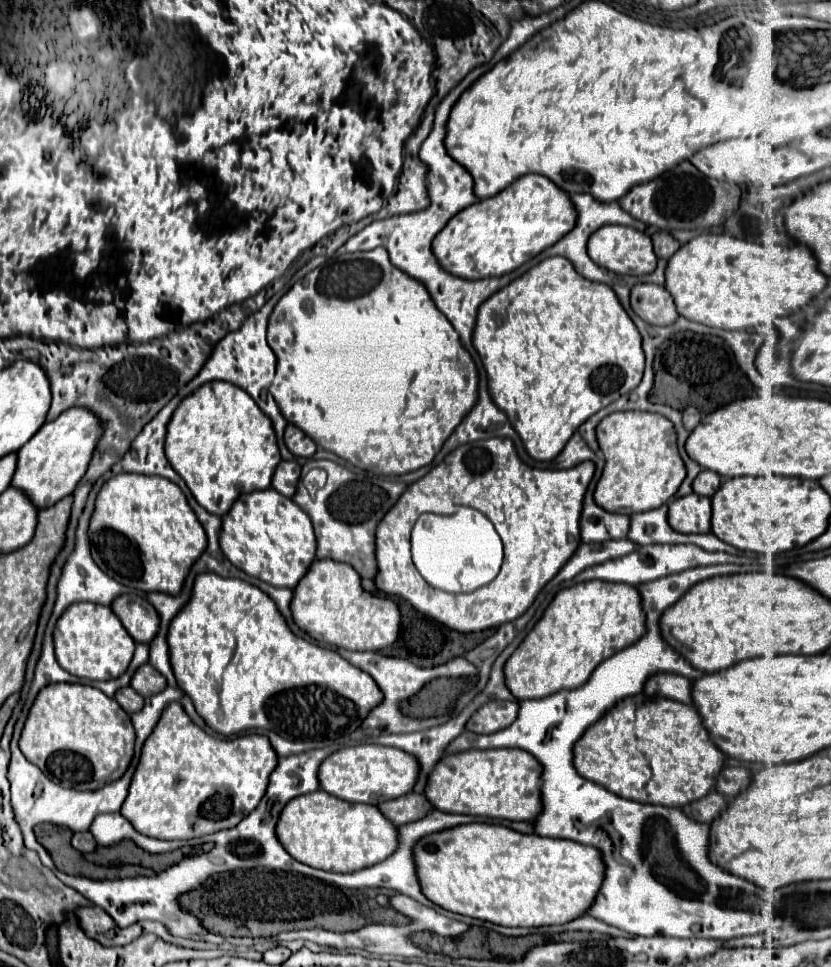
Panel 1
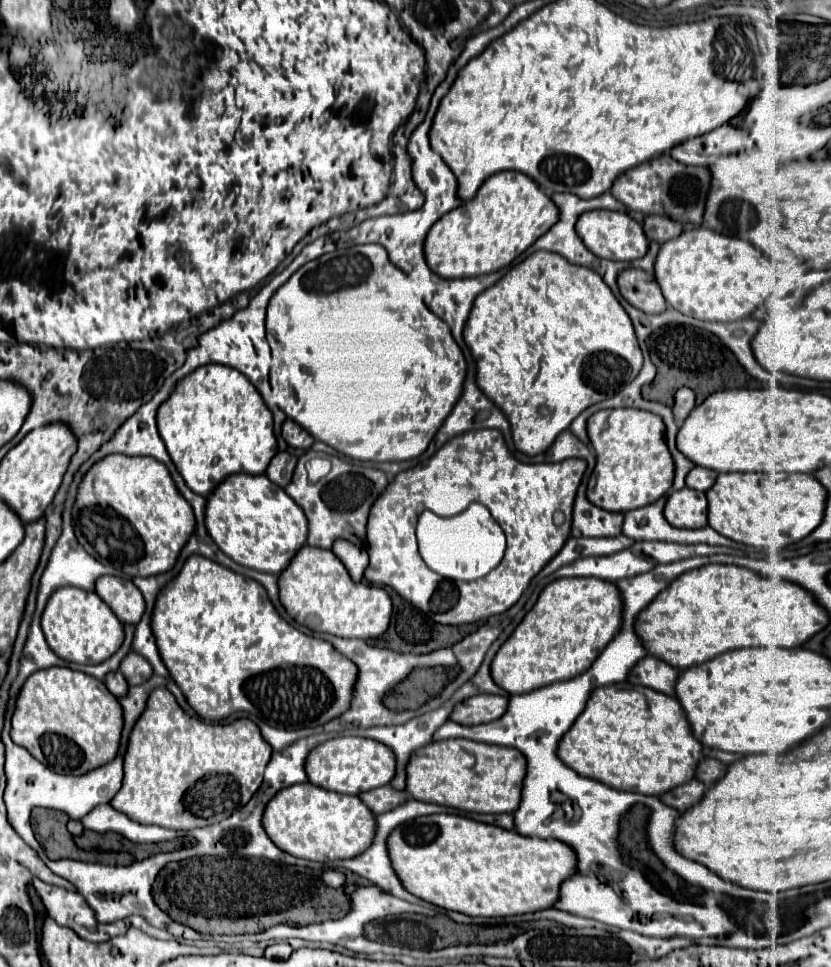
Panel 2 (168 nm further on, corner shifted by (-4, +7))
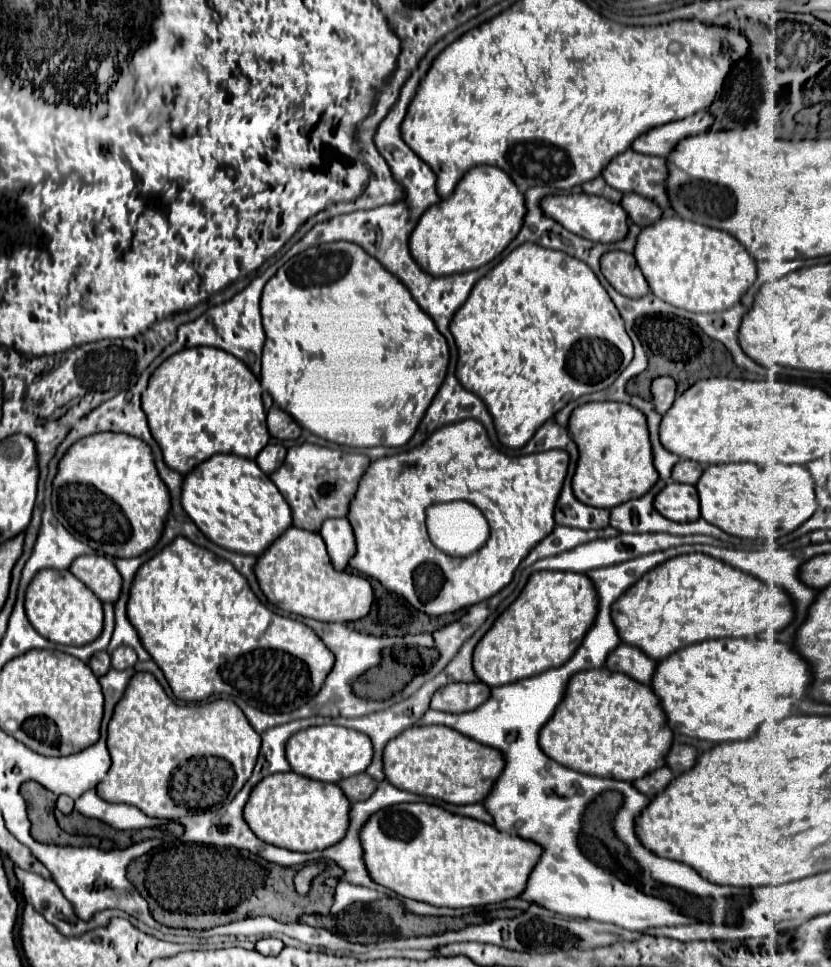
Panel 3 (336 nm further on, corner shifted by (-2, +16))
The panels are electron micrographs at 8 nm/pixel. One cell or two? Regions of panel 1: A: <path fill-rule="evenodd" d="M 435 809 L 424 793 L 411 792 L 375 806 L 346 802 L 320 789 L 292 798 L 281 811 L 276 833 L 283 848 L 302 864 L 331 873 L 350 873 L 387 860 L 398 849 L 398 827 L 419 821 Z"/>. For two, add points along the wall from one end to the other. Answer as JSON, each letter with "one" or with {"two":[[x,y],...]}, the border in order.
{"A":{"two":[[378,806],[387,817],[398,826]]}}

